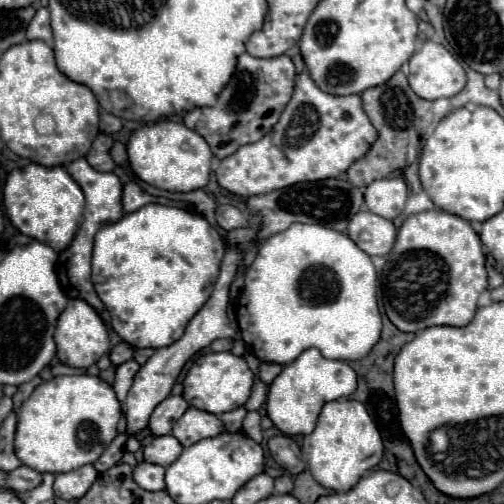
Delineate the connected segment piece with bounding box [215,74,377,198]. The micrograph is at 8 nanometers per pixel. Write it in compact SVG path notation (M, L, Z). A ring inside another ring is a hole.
M301 74L295 80L295 92L279 122L273 130L255 144L239 148L235 154L221 160L217 168L217 182L221 188L237 196L257 196L279 188L287 188L297 182L325 180L345 172L355 160L365 156L369 146L375 142L377 132L367 120L361 108L361 96L331 96L315 86L309 74ZM279 152L291 164L285 180L271 178L271 170L279 166Z

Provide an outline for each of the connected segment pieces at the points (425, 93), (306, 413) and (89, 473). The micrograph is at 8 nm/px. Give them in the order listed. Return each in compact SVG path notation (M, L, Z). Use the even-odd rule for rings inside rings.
M425 40L409 60L411 90L425 98L453 98L465 86L465 70L443 44Z
M307 348L295 362L283 366L281 374L271 382L267 394L267 416L287 436L311 434L323 404L353 394L355 386L357 376L347 362L323 358L317 348Z
M87 464L75 472L65 472L65 474L57 474L55 476L55 484L53 484L53 492L59 498L65 500L79 500L85 496L85 492L91 488L91 484L97 480L97 470L95 466Z

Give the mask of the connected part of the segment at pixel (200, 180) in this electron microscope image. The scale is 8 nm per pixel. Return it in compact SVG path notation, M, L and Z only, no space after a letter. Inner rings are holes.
M159 120L135 130L127 142L131 170L147 184L167 192L191 192L203 188L211 174L211 150L207 142L185 124Z

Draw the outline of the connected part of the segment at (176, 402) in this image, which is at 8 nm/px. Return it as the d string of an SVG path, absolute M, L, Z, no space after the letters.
M167 396L151 414L149 430L153 436L171 434L173 422L181 418L181 414L189 408L189 404L181 396Z

